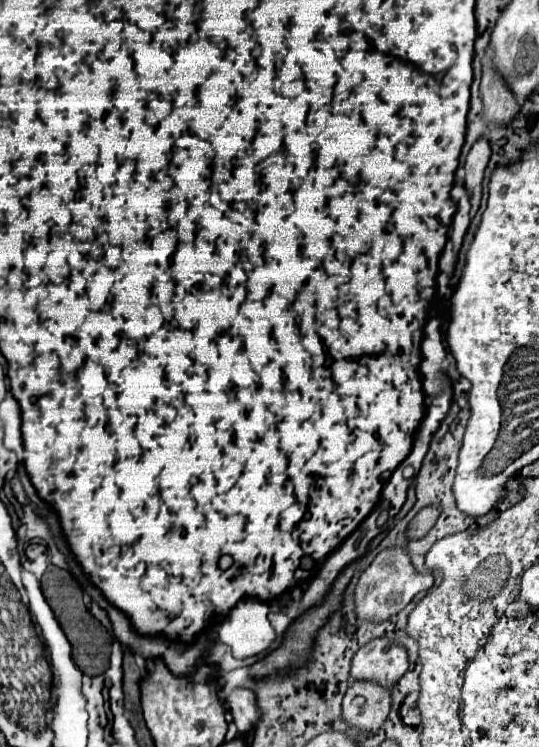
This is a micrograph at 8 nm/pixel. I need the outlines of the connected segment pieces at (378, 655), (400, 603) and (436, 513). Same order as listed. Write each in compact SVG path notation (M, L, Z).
M388 637L372 639L352 659L352 681L378 681L384 687L394 687L408 671L408 651L404 645Z
M390 547L376 555L372 565L362 573L356 587L356 615L364 621L384 621L402 611L416 593L428 591L434 585L432 575L422 575L414 569L406 547Z
M432 505L424 507L424 509L410 521L408 531L406 531L408 539L420 539L420 537L424 537L424 535L436 525L438 517L440 517L440 509L438 509L438 507L432 507Z

